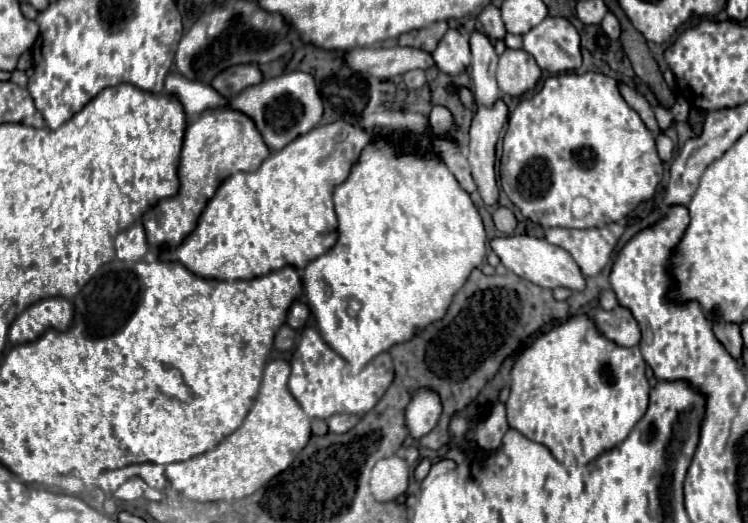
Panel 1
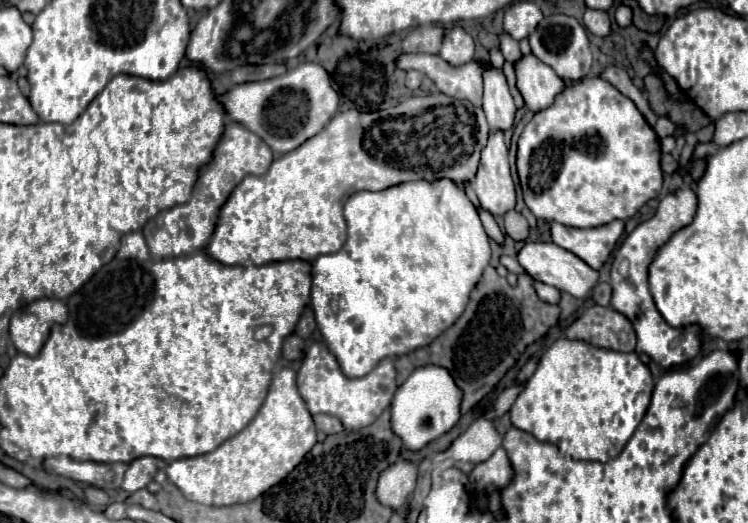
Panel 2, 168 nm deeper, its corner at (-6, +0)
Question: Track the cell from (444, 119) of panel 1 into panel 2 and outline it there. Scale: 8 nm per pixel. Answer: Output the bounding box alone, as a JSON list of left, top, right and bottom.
[207,92,489,268]

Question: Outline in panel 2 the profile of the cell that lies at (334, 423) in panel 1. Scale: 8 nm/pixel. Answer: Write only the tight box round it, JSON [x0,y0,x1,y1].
[313,414,343,434]

